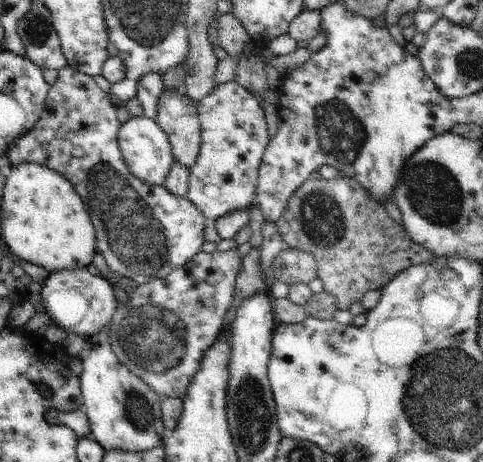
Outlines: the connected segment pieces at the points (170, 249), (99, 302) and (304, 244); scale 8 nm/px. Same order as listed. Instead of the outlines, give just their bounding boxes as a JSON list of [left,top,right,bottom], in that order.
[[6,64,208,286],[40,268,118,338],[276,174,437,310]]

